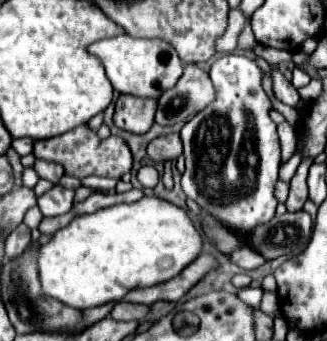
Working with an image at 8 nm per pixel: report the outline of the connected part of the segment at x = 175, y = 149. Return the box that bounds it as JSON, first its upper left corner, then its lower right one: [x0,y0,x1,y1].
[147,133,183,162]

